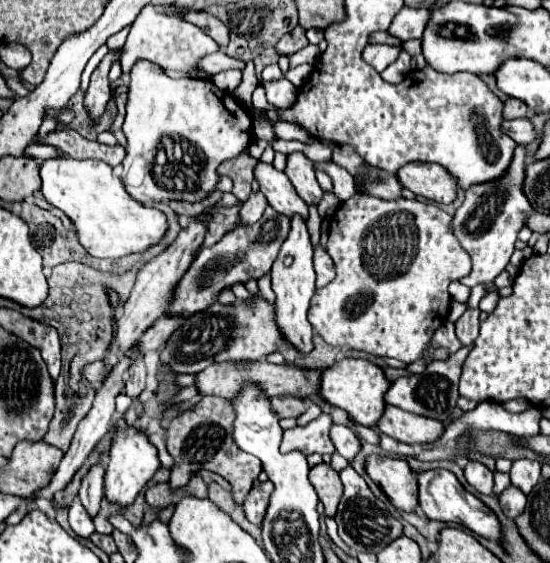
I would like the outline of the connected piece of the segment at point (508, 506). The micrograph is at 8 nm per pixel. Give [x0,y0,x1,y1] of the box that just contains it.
[499,487,525,519]

